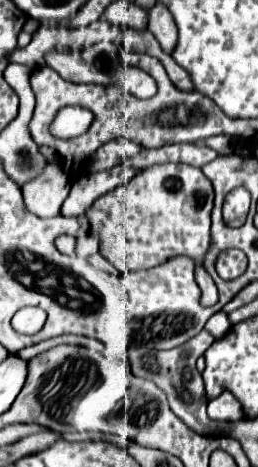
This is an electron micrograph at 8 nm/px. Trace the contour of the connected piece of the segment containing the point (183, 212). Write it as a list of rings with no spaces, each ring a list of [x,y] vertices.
[[[171,162],[143,168],[127,184],[99,196],[85,216],[101,238],[101,254],[119,272],[153,268],[177,254],[193,258],[195,278],[202,292],[200,303],[209,307],[219,300],[214,281],[203,270],[203,254],[211,246],[211,208],[213,186],[201,168]]]

